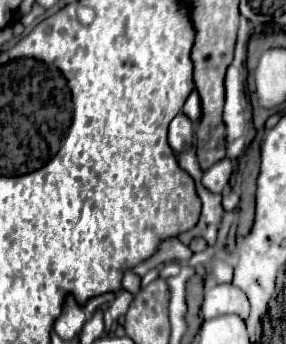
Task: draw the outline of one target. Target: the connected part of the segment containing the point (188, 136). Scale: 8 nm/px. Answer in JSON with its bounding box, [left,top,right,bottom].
[168,113,194,153]

